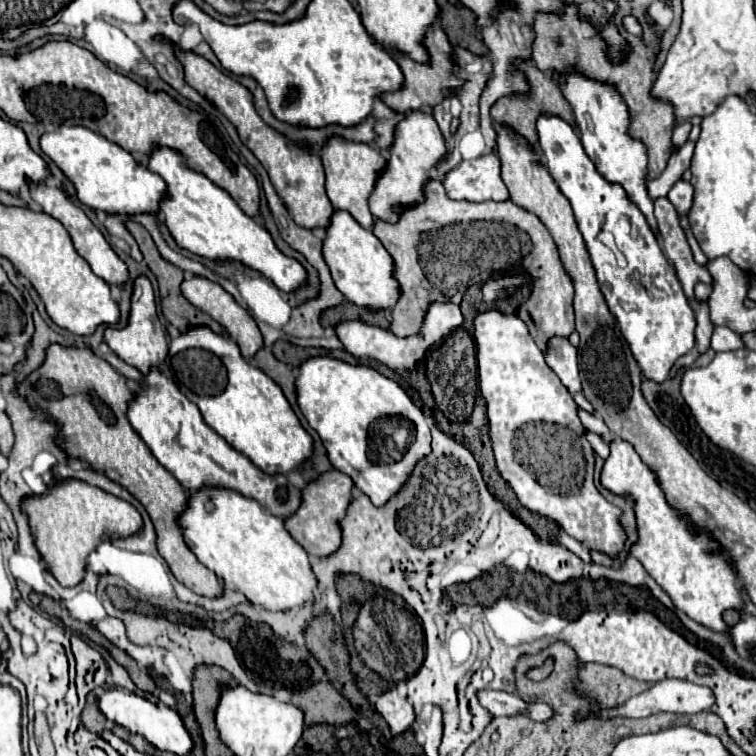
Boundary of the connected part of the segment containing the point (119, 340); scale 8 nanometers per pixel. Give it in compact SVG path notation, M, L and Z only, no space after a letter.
M147 277L135 279L133 285L133 297L131 297L131 315L129 323L125 329L117 327L107 327L105 331L105 343L129 365L139 369L141 373L147 373L151 365L165 369L165 359L167 359L167 349L169 349L169 335L163 331L163 325L159 321L157 313L157 303L155 303L155 291L153 285Z

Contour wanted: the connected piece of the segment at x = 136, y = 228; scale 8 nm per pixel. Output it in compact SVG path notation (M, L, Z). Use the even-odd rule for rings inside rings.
M127 221L127 229L129 229L129 231L133 233L133 237L137 239L139 247L141 247L141 253L143 253L143 257L145 257L145 263L149 265L149 269L153 271L153 275L155 275L157 281L159 281L159 291L161 291L161 301L163 301L163 313L165 313L165 319L167 319L173 327L177 327L181 333L185 333L185 331L191 329L191 327L209 327L211 331L215 331L215 333L219 333L219 335L227 335L225 329L223 329L217 321L213 321L213 319L211 319L209 315L205 315L203 311L195 309L195 307L183 297L183 293L181 293L181 283L183 283L185 273L183 273L179 267L171 265L169 261L165 261L165 259L159 255L157 245L153 243L149 231L147 231L145 227L141 227L139 223L135 223L135 221Z

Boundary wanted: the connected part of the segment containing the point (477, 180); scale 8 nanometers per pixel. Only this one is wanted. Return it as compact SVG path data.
M481 155L471 161L461 161L445 181L445 191L451 199L463 201L507 201L509 193L501 179L501 161L497 155Z

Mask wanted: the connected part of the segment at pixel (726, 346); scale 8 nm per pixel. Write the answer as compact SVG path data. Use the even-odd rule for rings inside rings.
M715 327L713 337L711 337L711 347L715 351L735 351L735 349L743 349L745 343L743 339L731 331L729 327Z

